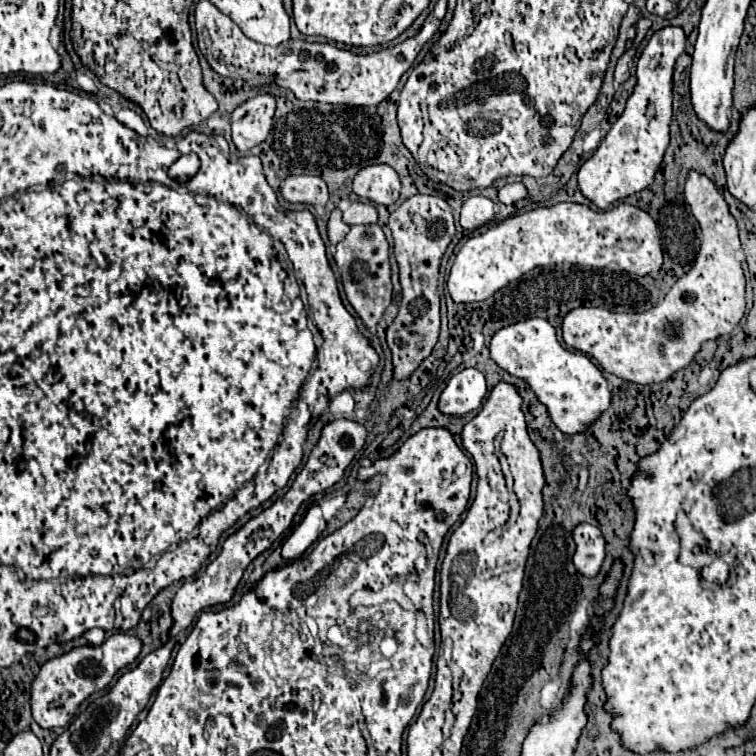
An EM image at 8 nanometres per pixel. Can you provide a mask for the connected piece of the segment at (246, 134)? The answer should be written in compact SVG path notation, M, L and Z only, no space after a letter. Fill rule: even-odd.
M270 94L254 96L234 108L230 116L232 142L240 152L246 152L268 138L276 100Z

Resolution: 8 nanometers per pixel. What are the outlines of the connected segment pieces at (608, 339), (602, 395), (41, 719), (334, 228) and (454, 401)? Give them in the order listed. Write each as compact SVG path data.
M690 170L684 190L690 210L694 210L694 218L702 228L702 244L694 260L694 268L670 288L670 292L664 296L664 302L660 302L648 312L636 312L636 314L616 314L601 307L581 306L568 312L562 322L562 338L570 350L584 352L586 356L596 358L598 366L604 372L610 372L634 384L662 382L670 378L676 370L686 368L706 340L730 334L738 326L746 310L746 298L744 298L746 280L744 280L742 262L738 260L738 252L742 250L740 234L738 234L738 224L728 210L724 194L720 192L714 180L696 170Z
M528 318L510 326L500 328L494 336L492 336L489 350L492 359L500 368L510 372L513 376L524 378L528 382L528 386L534 390L534 394L538 396L538 400L548 408L552 422L564 432L564 434L576 434L576 432L584 432L610 404L610 388L606 378L602 376L602 372L590 362L590 358L578 354L578 360L572 352L568 352L566 348L562 348L556 340L556 330L548 320L542 318Z
M114 632L110 638L104 640L102 646L88 644L88 646L72 648L70 652L48 660L32 680L32 688L30 688L30 706L34 720L42 728L66 726L76 714L78 706L90 694L104 690L118 670L122 670L124 666L136 660L140 650L142 650L142 640L138 636L126 632Z
M334 208L334 212L330 214L330 220L328 220L328 238L330 238L330 242L336 246L338 242L342 242L346 238L348 232L350 232L350 226L342 220L342 210Z
M464 368L462 372L450 378L448 386L440 396L438 408L444 414L462 416L480 408L484 394L486 394L486 382L482 372L474 368Z

